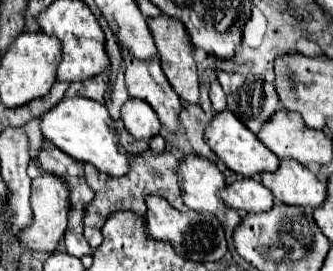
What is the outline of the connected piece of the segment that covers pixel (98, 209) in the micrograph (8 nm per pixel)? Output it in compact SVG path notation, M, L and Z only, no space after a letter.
M146 151L142 155L136 155L136 157L130 155L130 171L124 177L104 175L98 169L94 169L94 165L84 165L84 173L86 173L88 185L96 193L96 197L84 207L84 225L86 227L100 229L104 225L104 221L114 211L126 211L128 209L128 211L134 211L134 213L144 217L144 213L146 213L146 197L148 195L164 197L178 211L186 209L186 205L182 201L182 189L180 189L180 183L178 183L178 159L174 155L170 155L170 153L154 155L154 153Z

